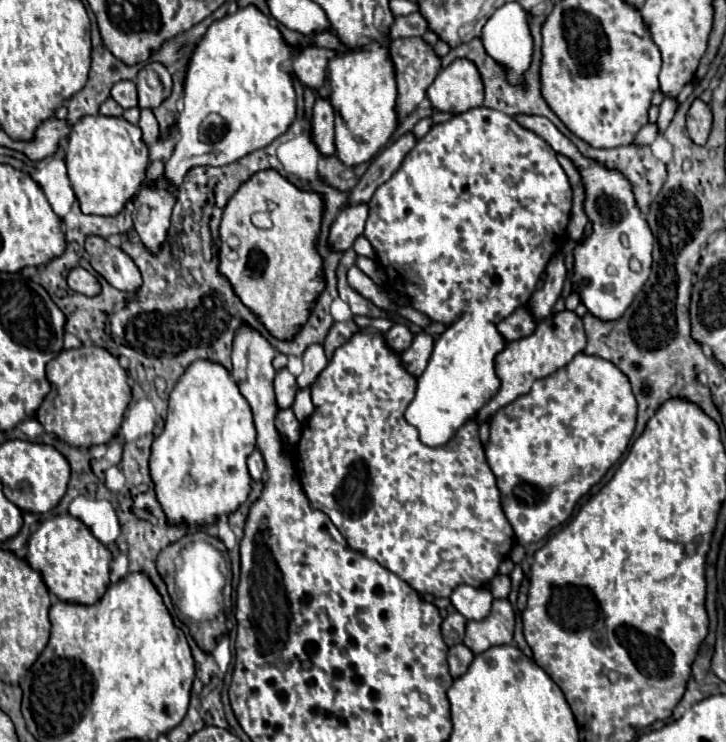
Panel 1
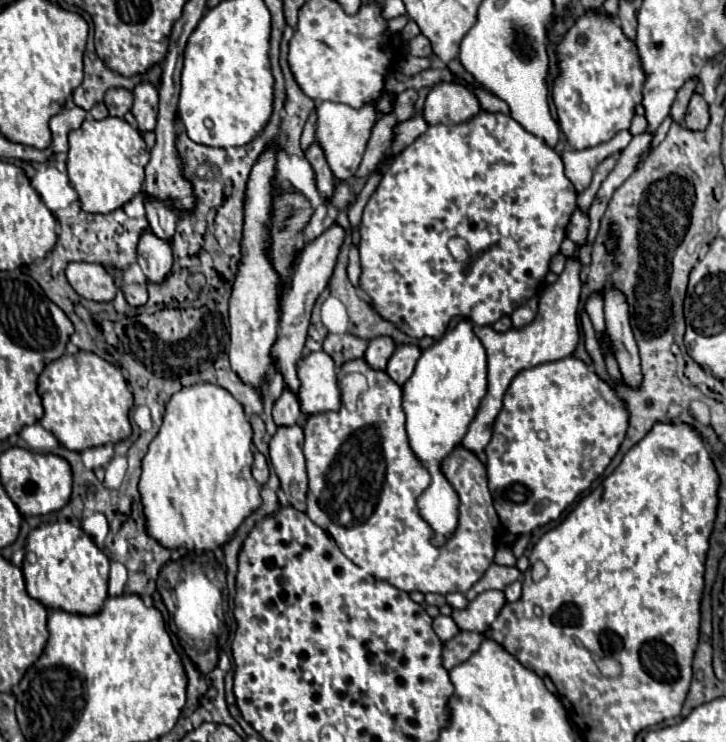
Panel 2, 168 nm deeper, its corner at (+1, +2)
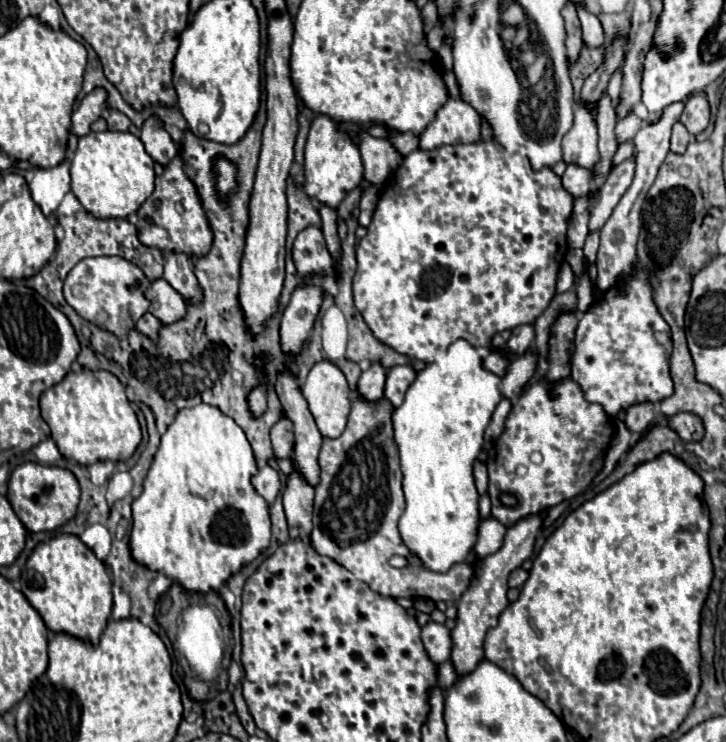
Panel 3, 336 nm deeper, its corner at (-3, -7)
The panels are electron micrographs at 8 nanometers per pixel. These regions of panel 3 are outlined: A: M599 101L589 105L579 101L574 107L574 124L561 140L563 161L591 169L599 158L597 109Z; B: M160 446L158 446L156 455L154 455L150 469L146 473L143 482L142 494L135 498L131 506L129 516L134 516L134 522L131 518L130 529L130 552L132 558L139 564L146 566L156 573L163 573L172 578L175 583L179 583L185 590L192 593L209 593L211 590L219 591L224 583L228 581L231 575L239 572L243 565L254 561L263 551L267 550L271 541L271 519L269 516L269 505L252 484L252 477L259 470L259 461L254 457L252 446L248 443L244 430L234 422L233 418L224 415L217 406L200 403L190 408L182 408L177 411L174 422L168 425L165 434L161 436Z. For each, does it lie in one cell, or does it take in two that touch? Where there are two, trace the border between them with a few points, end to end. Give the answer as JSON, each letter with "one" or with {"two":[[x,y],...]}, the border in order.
{"A":"one","B":"one"}

